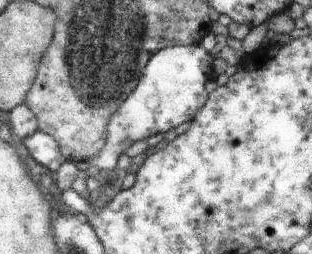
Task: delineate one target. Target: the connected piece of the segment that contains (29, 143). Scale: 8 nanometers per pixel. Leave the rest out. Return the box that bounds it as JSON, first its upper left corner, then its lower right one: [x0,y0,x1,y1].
[24,130,65,172]

